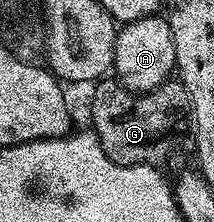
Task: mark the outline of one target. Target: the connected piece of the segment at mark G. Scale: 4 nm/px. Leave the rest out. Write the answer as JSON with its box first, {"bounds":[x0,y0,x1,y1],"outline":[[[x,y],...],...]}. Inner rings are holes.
{"bounds":[92,78,189,166],"outline":[[[104,78],[92,92],[92,124],[106,158],[122,166],[131,164],[163,165],[168,156],[168,144],[164,139],[172,132],[180,111],[189,107],[188,92],[179,79],[169,78],[151,92],[133,95],[123,84],[112,78]],[[97,87],[97,88],[96,88]]]}

